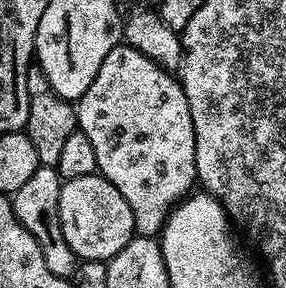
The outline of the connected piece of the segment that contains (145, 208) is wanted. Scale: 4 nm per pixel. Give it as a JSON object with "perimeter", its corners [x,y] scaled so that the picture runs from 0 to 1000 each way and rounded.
{"perimeter":[[[420,149],[381,177],[381,191],[367,191],[353,247],[339,247],[339,274],[325,274],[325,288],[311,288],[311,316],[276,337],[269,389],[273,458],[325,497],[325,524],[339,538],[339,597],[346,611],[381,622],[381,635],[423,663],[437,705],[451,705],[476,813],[552,813],[601,726],[671,667],[689,628],[675,399],[661,399],[661,358],[629,271],[535,219],[535,205],[493,191],[493,177],[458,156]]]}

